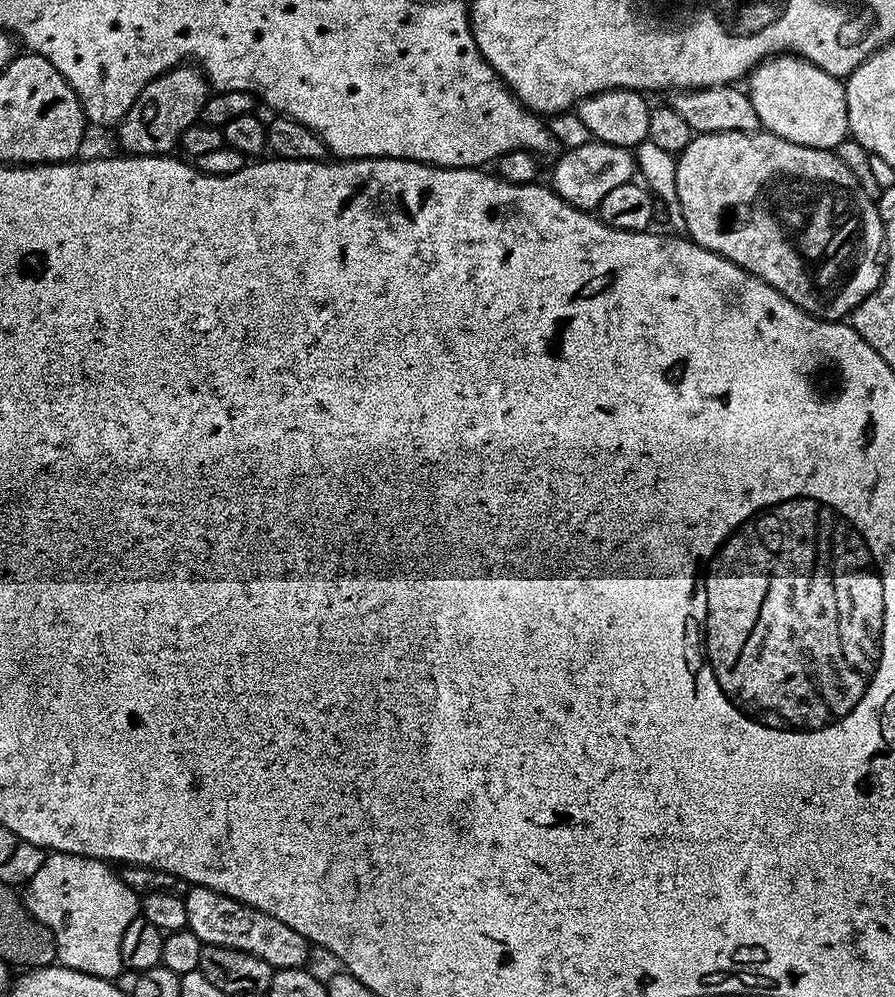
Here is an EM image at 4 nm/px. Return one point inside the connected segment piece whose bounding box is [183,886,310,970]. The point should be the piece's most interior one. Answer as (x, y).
(217, 919)

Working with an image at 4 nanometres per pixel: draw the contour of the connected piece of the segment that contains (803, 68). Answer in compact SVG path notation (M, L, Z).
M781 54L757 64L747 77L746 91L748 97L752 99L754 110L758 110L761 129L772 132L778 138L786 138L786 142L794 142L798 146L835 150L842 141L849 139L846 90L841 77L826 74L826 70L814 66L801 56Z

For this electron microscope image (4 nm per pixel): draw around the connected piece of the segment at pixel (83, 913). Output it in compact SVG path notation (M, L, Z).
M53 852L45 855L42 870L26 885L28 908L56 935L59 963L103 980L112 980L124 968L122 934L141 911L141 897L108 868L103 860Z

